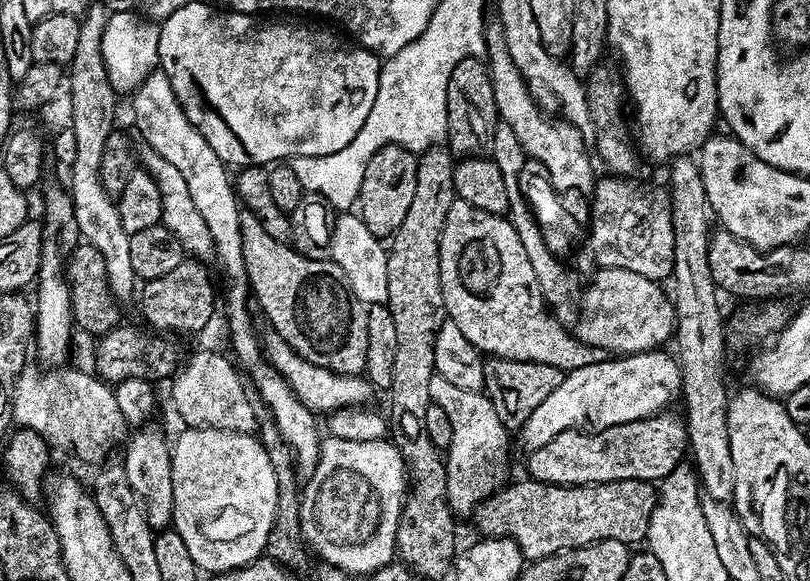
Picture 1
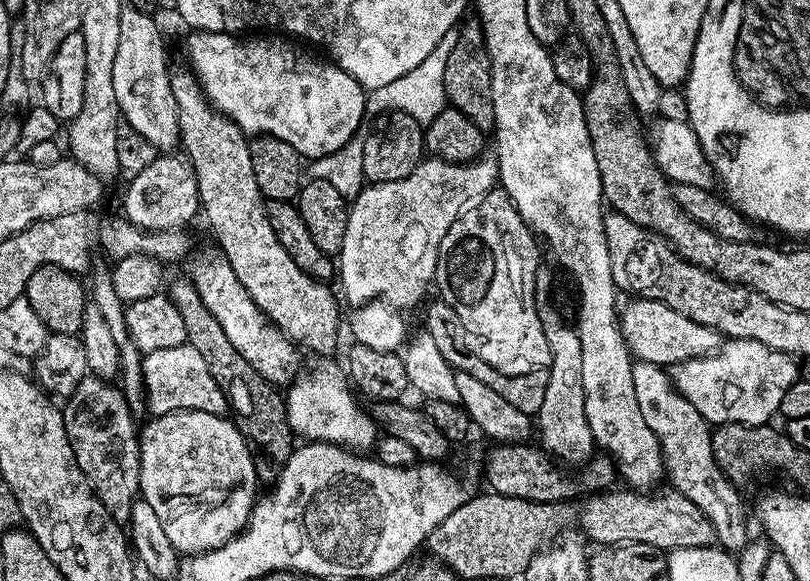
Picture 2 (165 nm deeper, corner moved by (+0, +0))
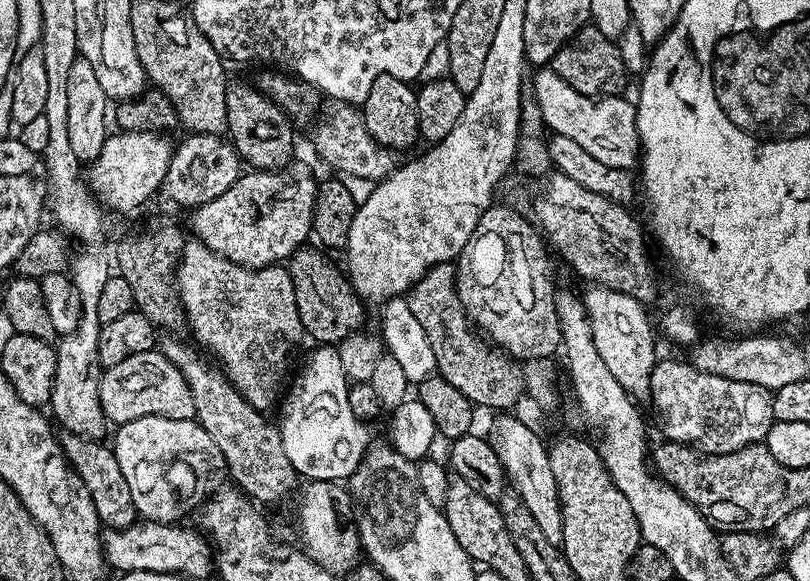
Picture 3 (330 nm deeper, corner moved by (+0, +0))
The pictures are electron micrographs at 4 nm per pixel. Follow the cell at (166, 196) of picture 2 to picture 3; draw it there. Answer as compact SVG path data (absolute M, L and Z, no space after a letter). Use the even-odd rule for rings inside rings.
M198 132L185 137L181 144L175 145L162 192L185 210L191 210L226 194L226 190L230 190L230 186L234 186L236 179L242 175L242 161L231 139L223 135Z

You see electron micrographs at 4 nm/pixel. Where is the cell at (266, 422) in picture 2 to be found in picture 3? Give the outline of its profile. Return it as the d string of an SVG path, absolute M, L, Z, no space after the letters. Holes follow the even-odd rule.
M156 220L145 232L137 236L128 236L120 244L114 256L114 264L119 275L130 282L134 290L136 308L144 313L144 317L168 334L180 334L185 331L186 317L180 301L180 293L176 290L176 266L180 263L182 239L180 232L168 220Z

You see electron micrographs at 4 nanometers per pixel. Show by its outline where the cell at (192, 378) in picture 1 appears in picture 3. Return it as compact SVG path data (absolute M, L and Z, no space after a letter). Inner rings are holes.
M159 350L134 354L118 366L103 369L100 378L100 405L113 425L119 426L134 418L165 416L190 420L195 417L194 398L186 378L178 366L167 360Z

